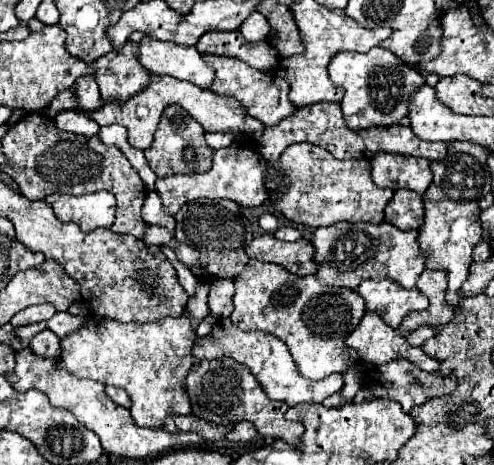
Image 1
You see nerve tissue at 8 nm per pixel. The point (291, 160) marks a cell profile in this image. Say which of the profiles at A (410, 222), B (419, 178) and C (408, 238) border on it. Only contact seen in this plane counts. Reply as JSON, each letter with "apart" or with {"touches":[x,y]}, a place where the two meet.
{"A":{"touches":[386,205]},"B":{"touches":[375,182]},"C":{"touches":[350,222]}}

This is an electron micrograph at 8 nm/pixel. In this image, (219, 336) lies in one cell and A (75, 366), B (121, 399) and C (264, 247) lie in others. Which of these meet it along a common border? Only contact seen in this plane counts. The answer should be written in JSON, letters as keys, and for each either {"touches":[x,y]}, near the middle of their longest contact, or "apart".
{"A":{"touches":[192,349]},"B":"apart","C":"apart"}

